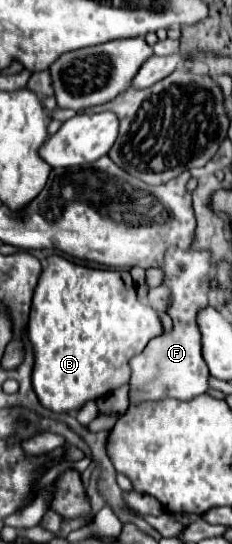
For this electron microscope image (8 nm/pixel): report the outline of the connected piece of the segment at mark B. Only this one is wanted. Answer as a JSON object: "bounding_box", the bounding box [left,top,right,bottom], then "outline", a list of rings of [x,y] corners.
{"bounding_box":[29,255,161,413],"outline":[[[49,255],[29,315],[29,341],[35,349],[33,389],[41,405],[55,413],[77,411],[85,401],[129,383],[129,359],[161,331],[157,311],[135,297],[129,271],[91,269]]]}

